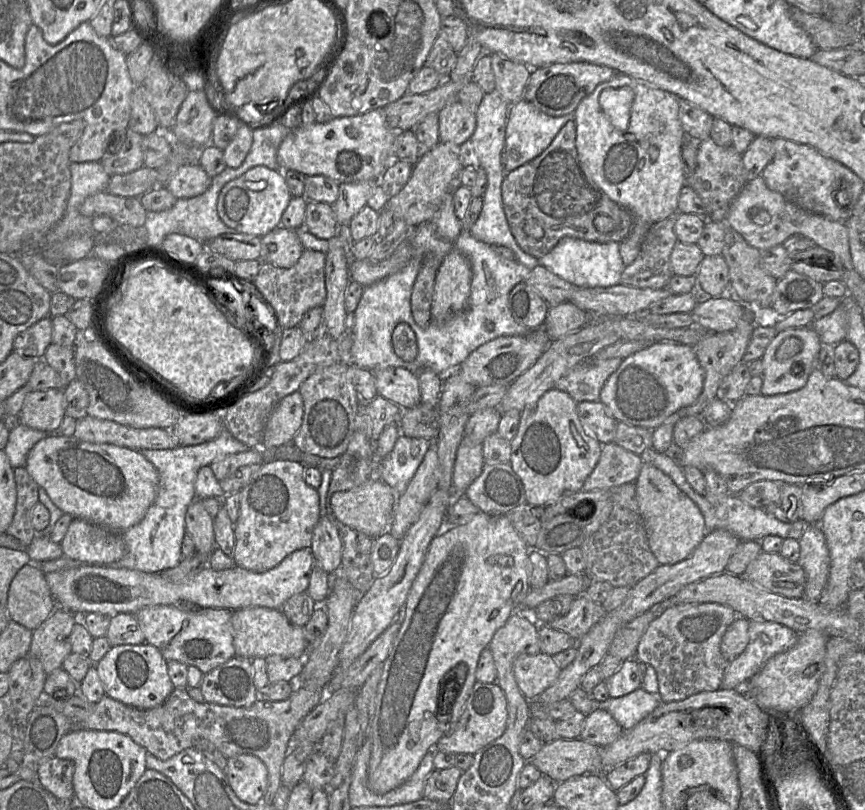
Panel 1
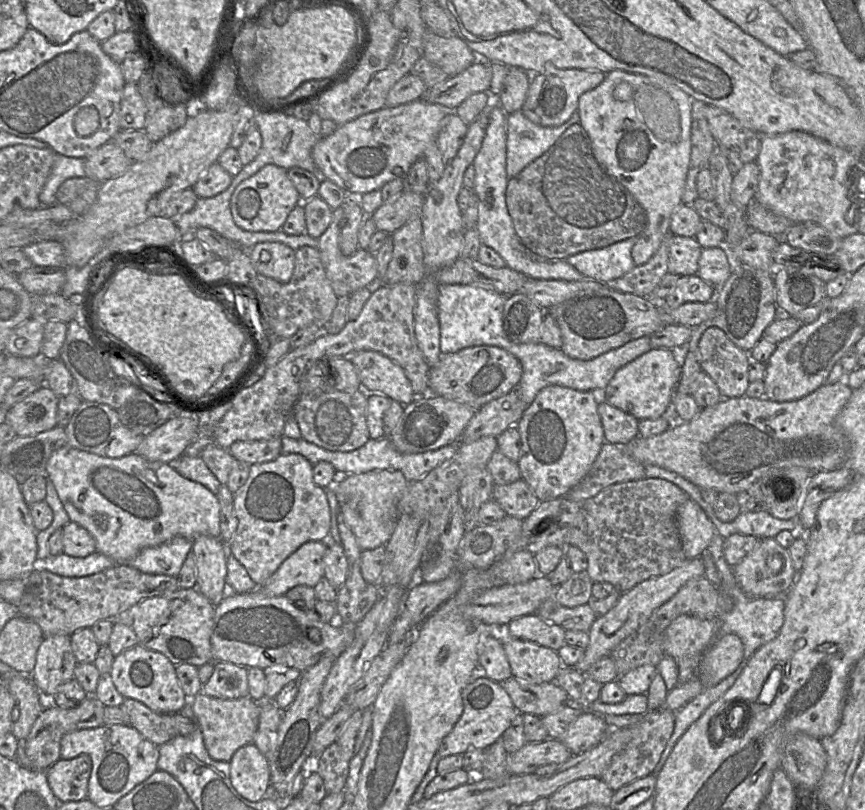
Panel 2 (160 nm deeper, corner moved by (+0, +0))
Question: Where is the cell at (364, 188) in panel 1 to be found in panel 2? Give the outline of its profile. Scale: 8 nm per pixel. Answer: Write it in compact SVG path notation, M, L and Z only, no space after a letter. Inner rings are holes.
M340 206L333 211L333 219L327 230L318 239L318 251L326 276L337 297L351 296L364 287L374 287L378 283L378 270L375 254L365 249L358 250L351 256L345 256L339 249L339 235L344 226L344 211Z

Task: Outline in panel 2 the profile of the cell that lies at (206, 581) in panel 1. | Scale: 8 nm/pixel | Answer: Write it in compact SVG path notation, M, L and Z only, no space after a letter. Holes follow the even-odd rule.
M309 541L300 546L257 589L270 596L283 596L296 586L314 587L324 577L323 558L327 541Z

